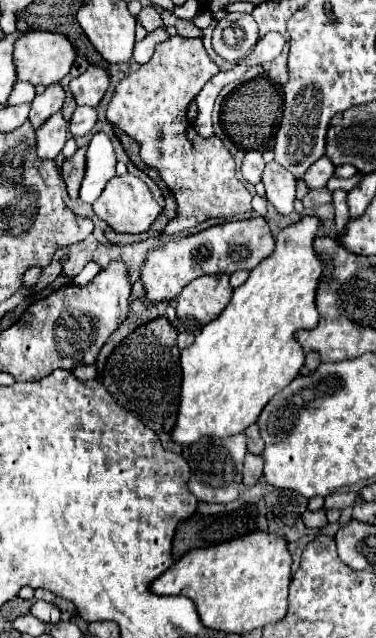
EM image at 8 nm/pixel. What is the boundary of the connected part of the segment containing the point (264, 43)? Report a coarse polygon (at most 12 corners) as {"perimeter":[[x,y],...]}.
{"perimeter":[[276,32],[262,36],[246,58],[248,66],[272,62],[284,48]]}

